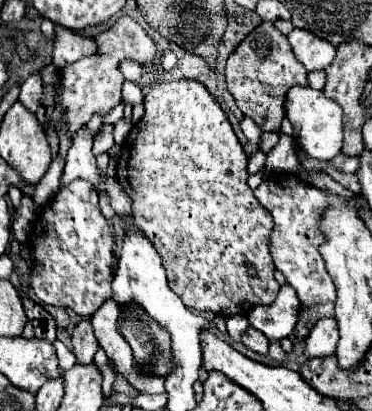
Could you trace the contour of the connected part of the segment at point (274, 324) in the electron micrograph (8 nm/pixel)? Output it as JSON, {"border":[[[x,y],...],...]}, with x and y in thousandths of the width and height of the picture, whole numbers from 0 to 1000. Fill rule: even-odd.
{"border":[[[766,691],[728,745],[683,745],[669,757],[669,788],[702,803],[723,827],[772,822],[804,774],[804,730],[793,706]]]}

